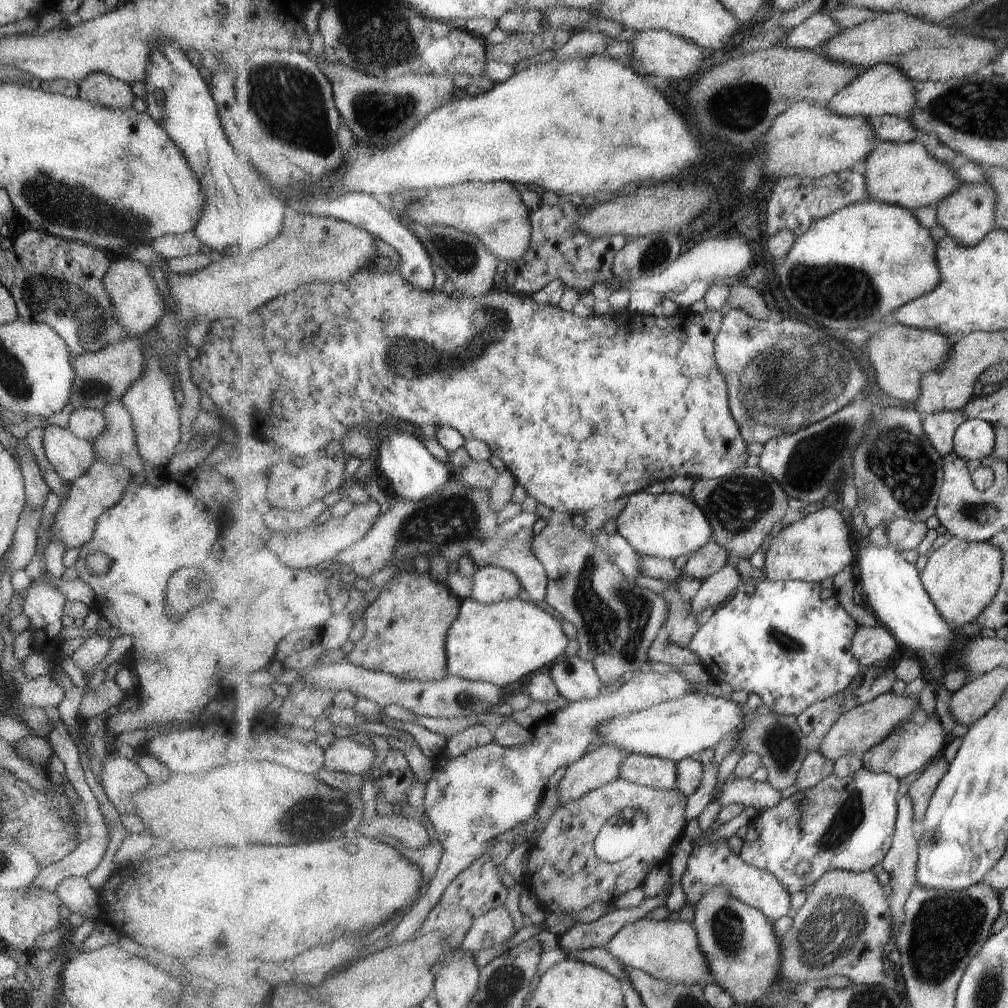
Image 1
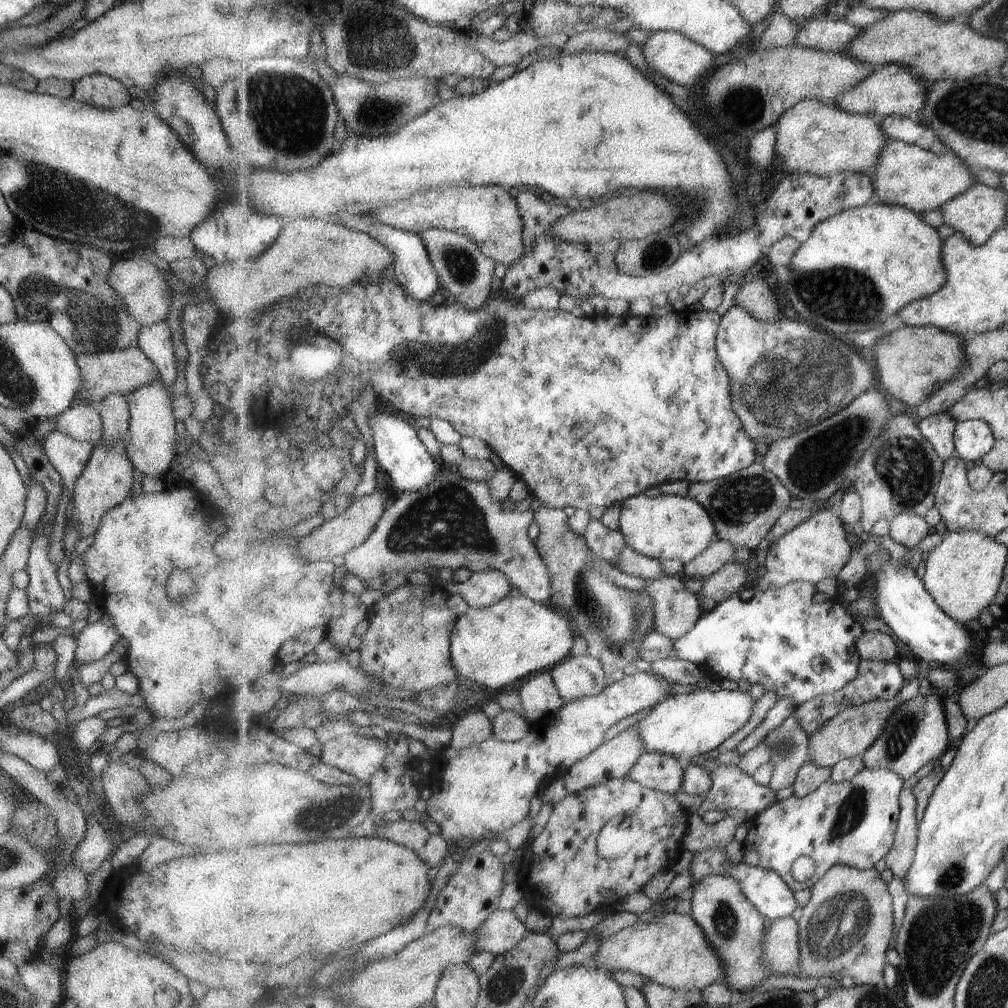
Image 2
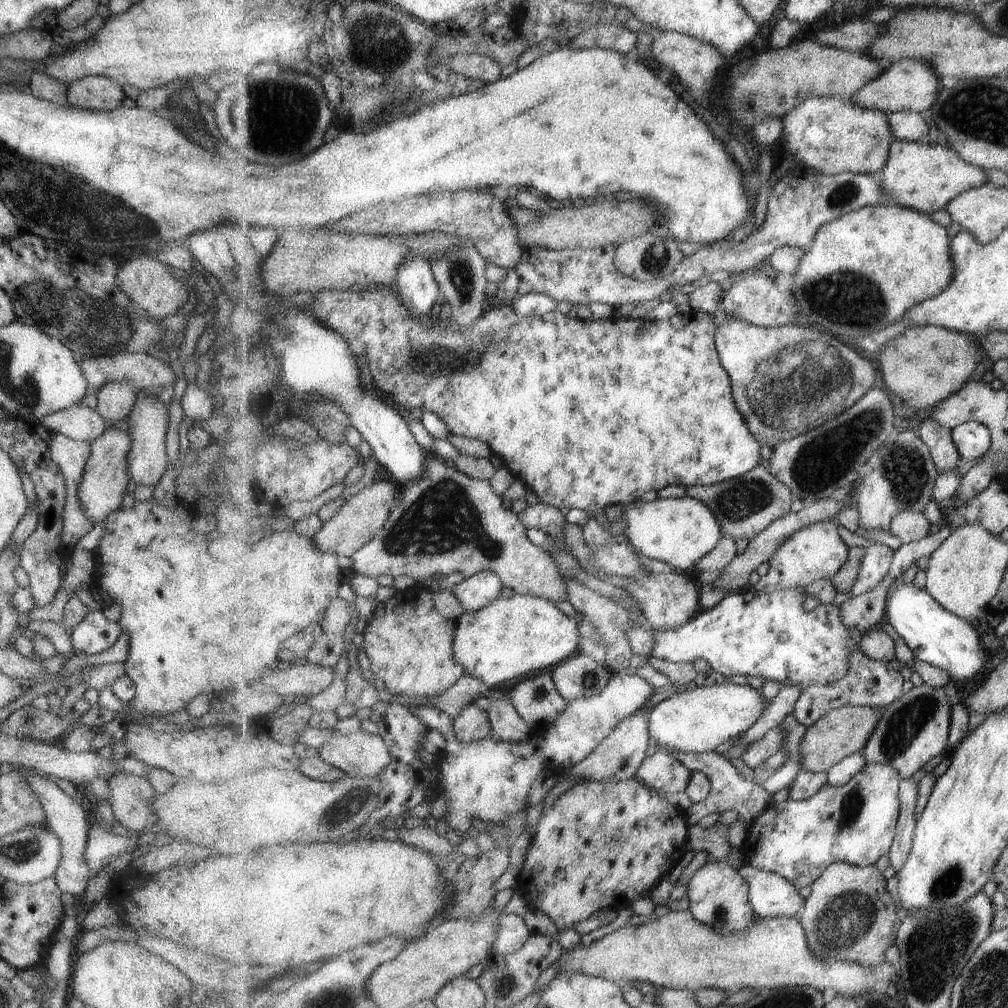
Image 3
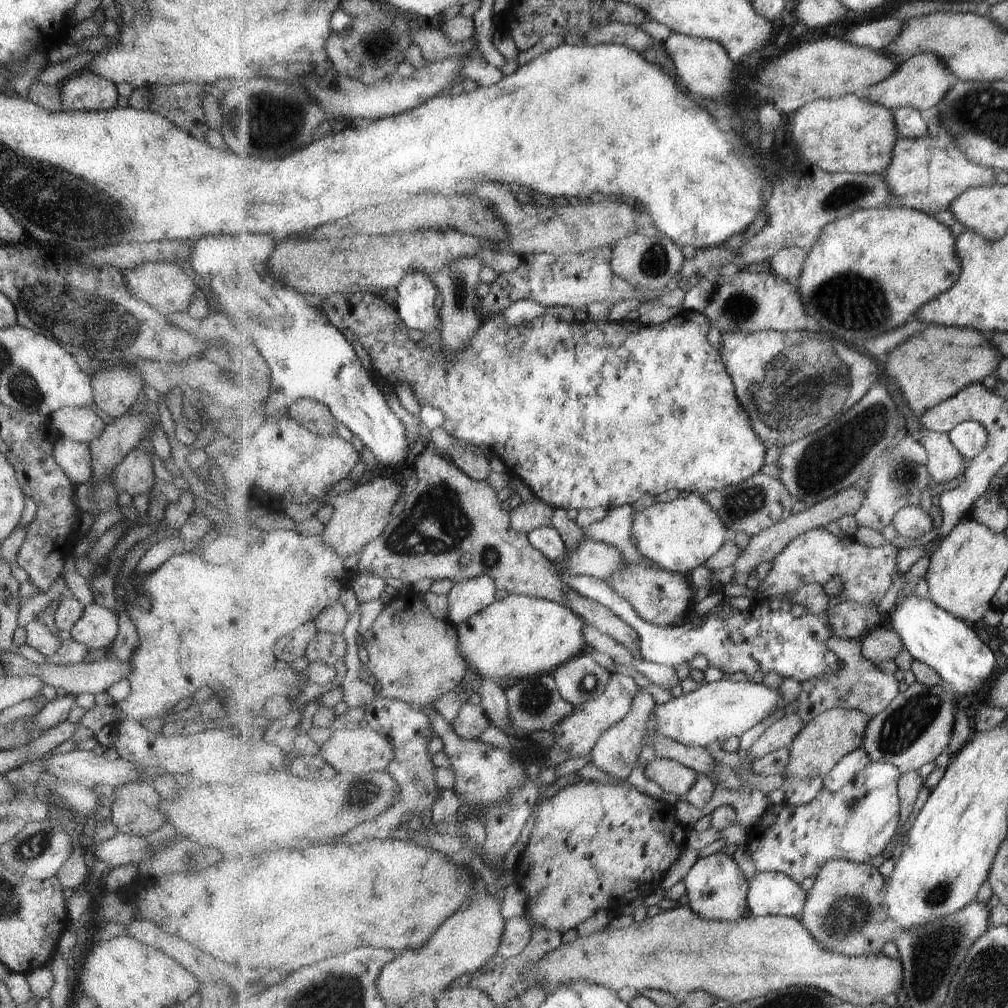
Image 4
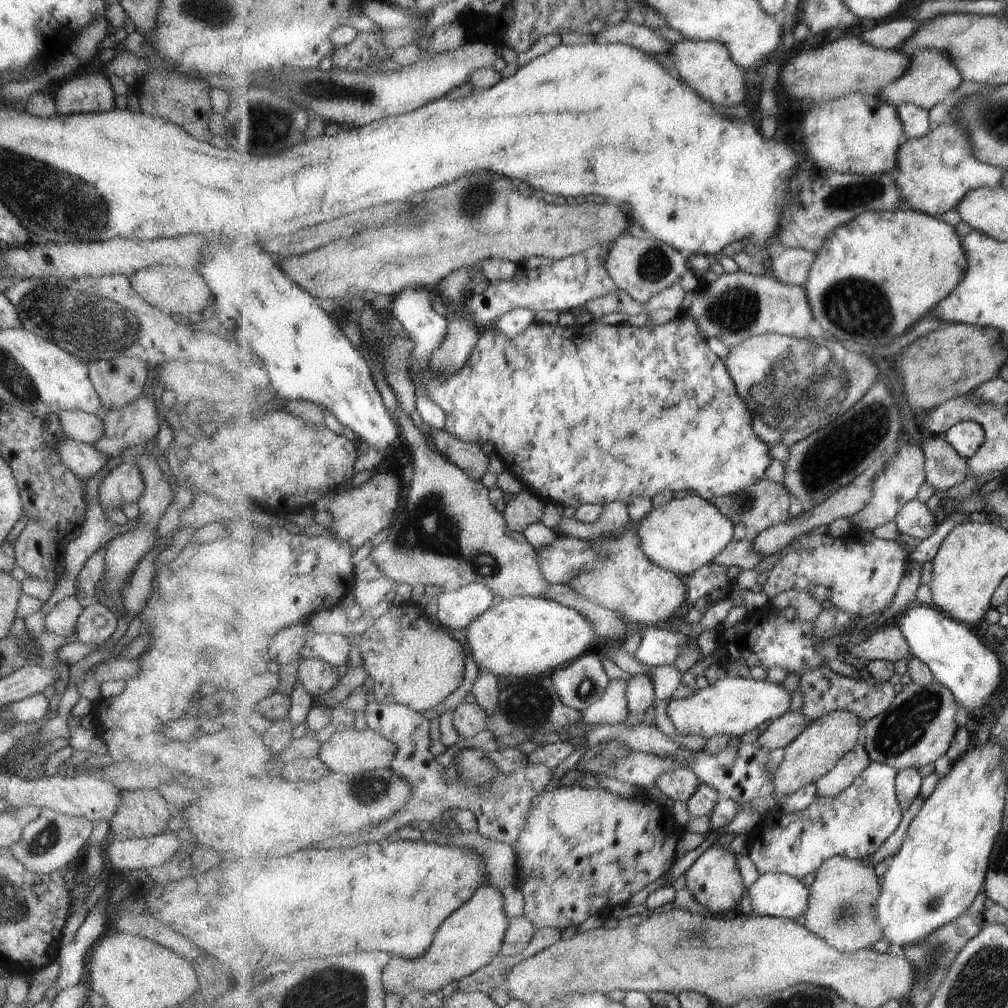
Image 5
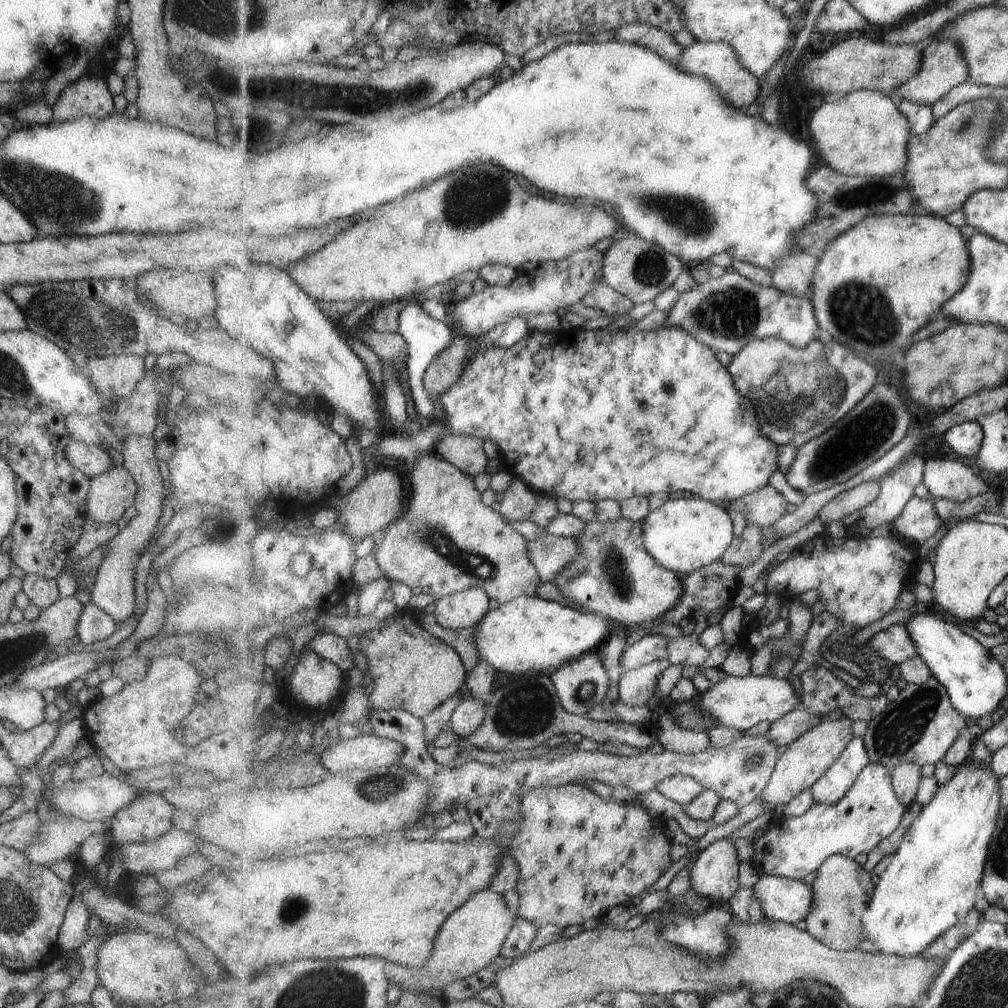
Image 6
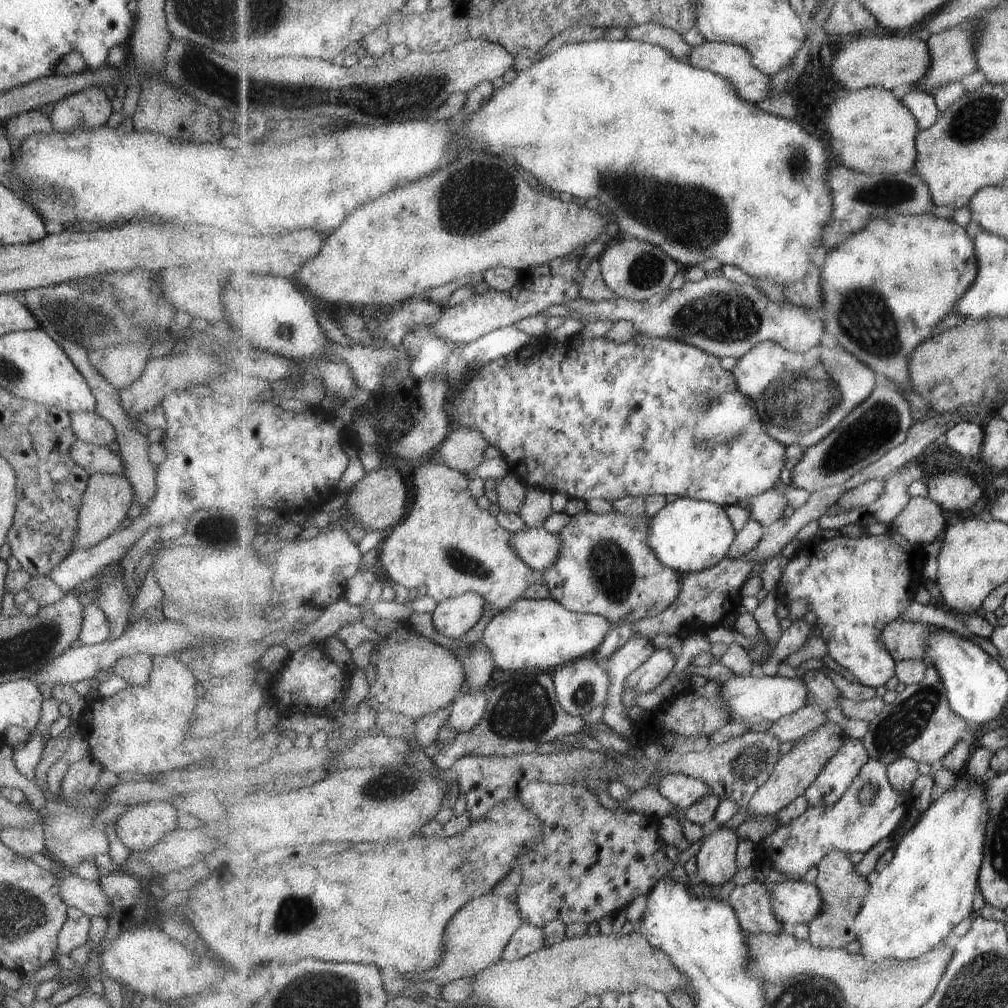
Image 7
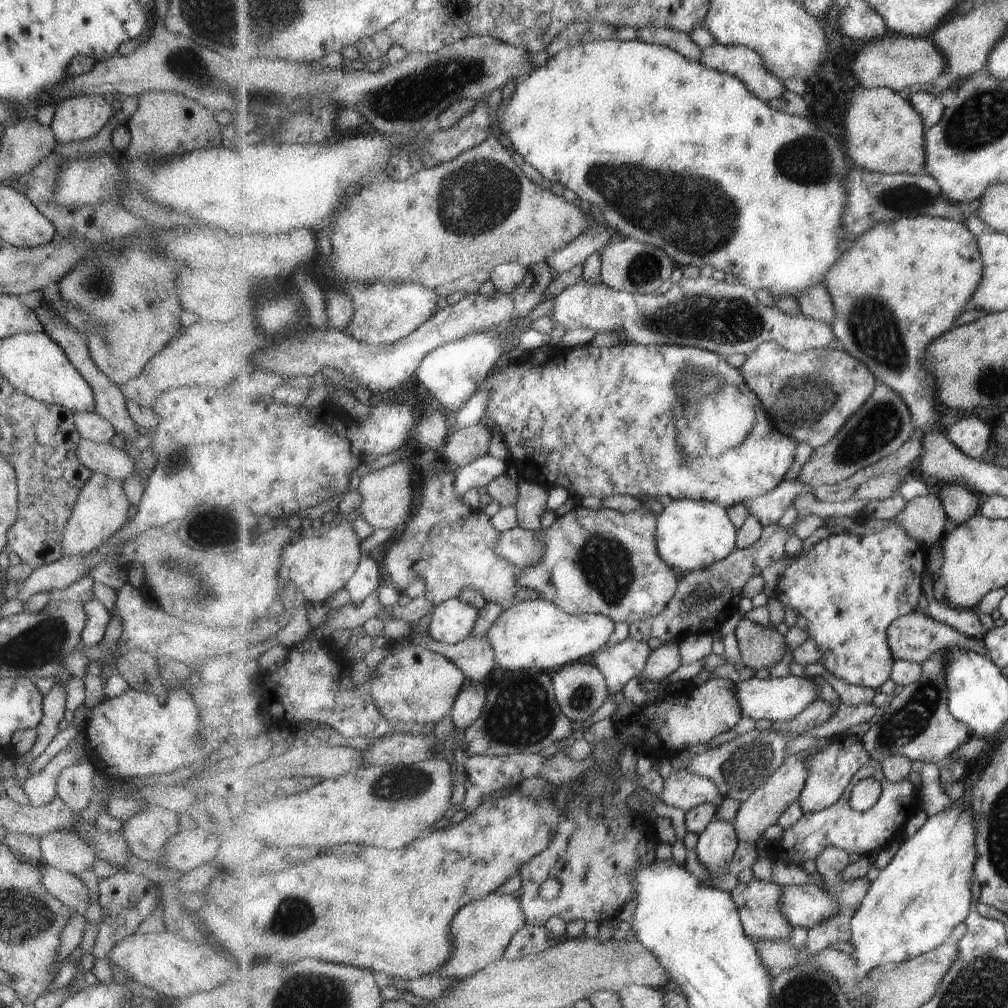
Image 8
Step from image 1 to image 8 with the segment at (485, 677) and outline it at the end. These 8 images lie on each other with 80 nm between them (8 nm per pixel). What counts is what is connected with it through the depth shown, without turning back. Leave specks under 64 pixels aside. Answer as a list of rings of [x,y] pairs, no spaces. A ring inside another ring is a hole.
[[[543,597],[521,601],[503,611],[487,636],[493,645],[497,665],[505,670],[550,672],[583,660],[604,648],[613,634],[615,621],[601,613],[573,615]]]

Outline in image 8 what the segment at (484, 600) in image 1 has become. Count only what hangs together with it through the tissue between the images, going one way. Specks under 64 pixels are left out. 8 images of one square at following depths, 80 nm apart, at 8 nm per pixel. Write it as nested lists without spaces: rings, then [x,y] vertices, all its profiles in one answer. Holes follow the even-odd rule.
[[[453,597],[432,610],[429,634],[440,643],[455,644],[472,634],[480,610],[459,597]]]

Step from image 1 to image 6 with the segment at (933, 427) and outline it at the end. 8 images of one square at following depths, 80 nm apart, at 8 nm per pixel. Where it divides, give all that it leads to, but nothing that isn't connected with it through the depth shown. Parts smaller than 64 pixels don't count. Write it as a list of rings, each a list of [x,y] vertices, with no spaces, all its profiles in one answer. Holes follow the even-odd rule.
[[[934,453],[924,457],[924,484],[933,494],[934,500],[946,498],[951,502],[965,502],[967,498],[988,492],[989,484],[985,484],[973,472],[973,468],[965,466],[963,462]]]

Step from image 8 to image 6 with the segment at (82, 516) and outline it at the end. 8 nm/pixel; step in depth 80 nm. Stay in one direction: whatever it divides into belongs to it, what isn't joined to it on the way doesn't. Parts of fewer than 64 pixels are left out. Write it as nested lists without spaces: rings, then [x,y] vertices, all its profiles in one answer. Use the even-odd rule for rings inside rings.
[[[121,465],[91,477],[86,501],[86,520],[114,523],[134,504],[135,482]]]

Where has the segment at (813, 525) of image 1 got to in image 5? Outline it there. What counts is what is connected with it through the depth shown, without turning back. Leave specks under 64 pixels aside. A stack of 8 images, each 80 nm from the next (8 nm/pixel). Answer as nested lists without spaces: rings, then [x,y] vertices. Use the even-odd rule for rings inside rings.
[[[829,534],[803,536],[780,556],[768,576],[761,580],[763,592],[771,599],[794,587],[810,591],[821,585],[829,590],[832,606],[857,619],[874,613],[881,615],[891,606],[909,562],[909,552],[897,542],[879,539],[857,542],[849,537],[835,539]]]

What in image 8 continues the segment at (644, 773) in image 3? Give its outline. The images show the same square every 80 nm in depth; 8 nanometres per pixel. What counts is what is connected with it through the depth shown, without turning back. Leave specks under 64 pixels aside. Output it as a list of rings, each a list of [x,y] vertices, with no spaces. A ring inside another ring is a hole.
[[[685,768],[665,775],[663,790],[659,794],[663,803],[682,808],[683,811],[711,803],[719,806],[724,796],[718,786],[707,777],[702,777]]]

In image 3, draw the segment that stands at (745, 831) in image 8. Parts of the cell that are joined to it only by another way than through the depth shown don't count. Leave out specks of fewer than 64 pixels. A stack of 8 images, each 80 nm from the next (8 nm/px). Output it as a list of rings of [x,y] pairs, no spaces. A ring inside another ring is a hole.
[[[871,706],[842,707],[825,714],[815,726],[807,730],[801,742],[801,770],[828,774],[847,756],[863,753],[881,716],[883,716],[883,711],[879,708],[871,708]]]

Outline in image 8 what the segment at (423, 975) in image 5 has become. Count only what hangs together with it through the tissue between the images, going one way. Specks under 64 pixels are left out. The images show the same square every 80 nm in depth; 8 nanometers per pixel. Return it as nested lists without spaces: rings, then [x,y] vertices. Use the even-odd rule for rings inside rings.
[[[495,892],[473,901],[473,904],[465,906],[457,914],[457,920],[453,920],[451,932],[455,940],[455,951],[452,952],[452,958],[440,968],[438,975],[450,976],[457,982],[501,960],[513,937],[528,923],[519,899],[511,895]]]

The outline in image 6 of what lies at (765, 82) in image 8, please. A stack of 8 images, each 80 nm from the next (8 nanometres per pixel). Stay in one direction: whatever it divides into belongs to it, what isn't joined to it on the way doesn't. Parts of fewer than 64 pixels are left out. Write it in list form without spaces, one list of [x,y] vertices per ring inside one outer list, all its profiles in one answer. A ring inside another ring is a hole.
[[[696,41],[683,50],[678,66],[685,68],[685,72],[709,76],[713,80],[713,84],[717,84],[717,88],[721,88],[721,92],[725,92],[729,104],[735,104],[737,108],[746,109],[751,104],[757,104],[763,98],[763,82],[759,83],[759,76],[745,66],[740,53],[731,44]]]

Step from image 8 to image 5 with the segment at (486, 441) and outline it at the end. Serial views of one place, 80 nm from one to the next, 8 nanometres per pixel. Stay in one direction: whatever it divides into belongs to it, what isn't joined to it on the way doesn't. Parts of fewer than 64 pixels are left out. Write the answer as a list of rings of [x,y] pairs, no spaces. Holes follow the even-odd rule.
[[[431,428],[428,436],[436,451],[457,464],[473,480],[482,481],[483,476],[489,473],[489,458],[480,443],[460,440],[445,429]]]

